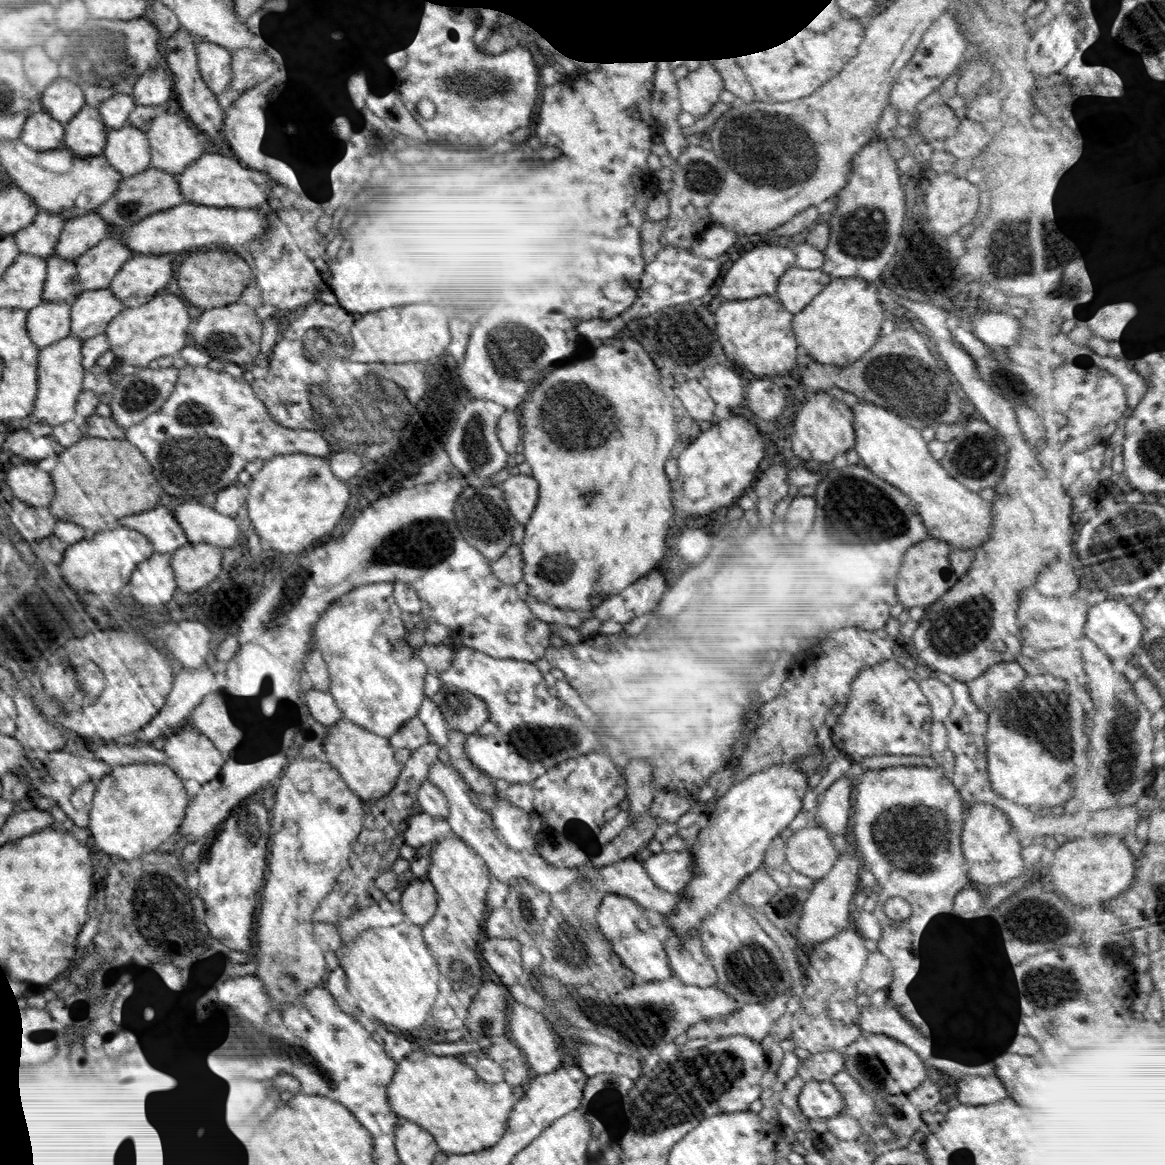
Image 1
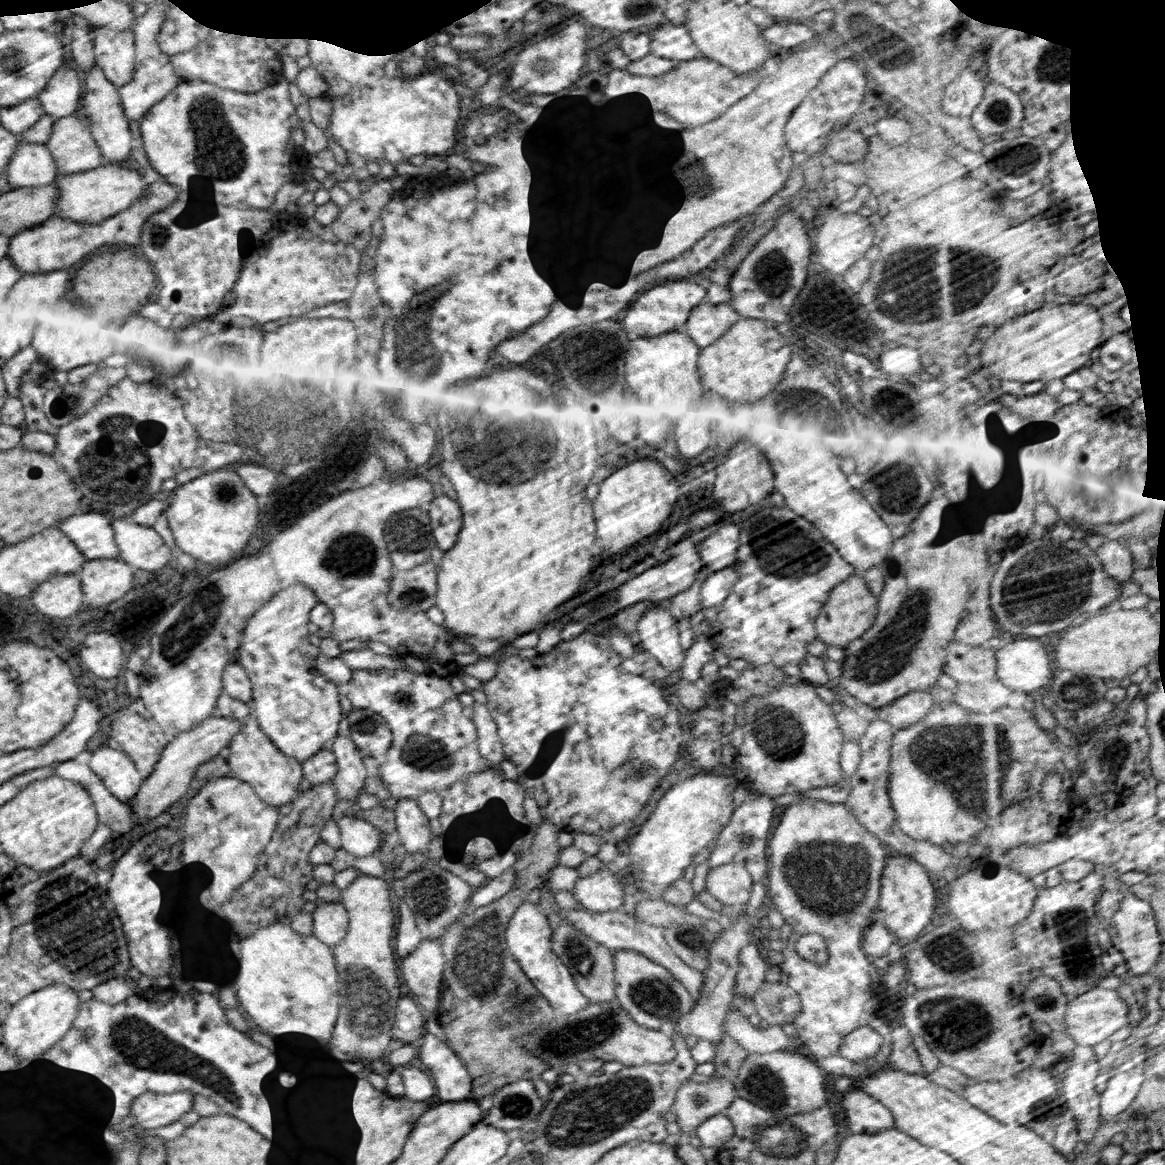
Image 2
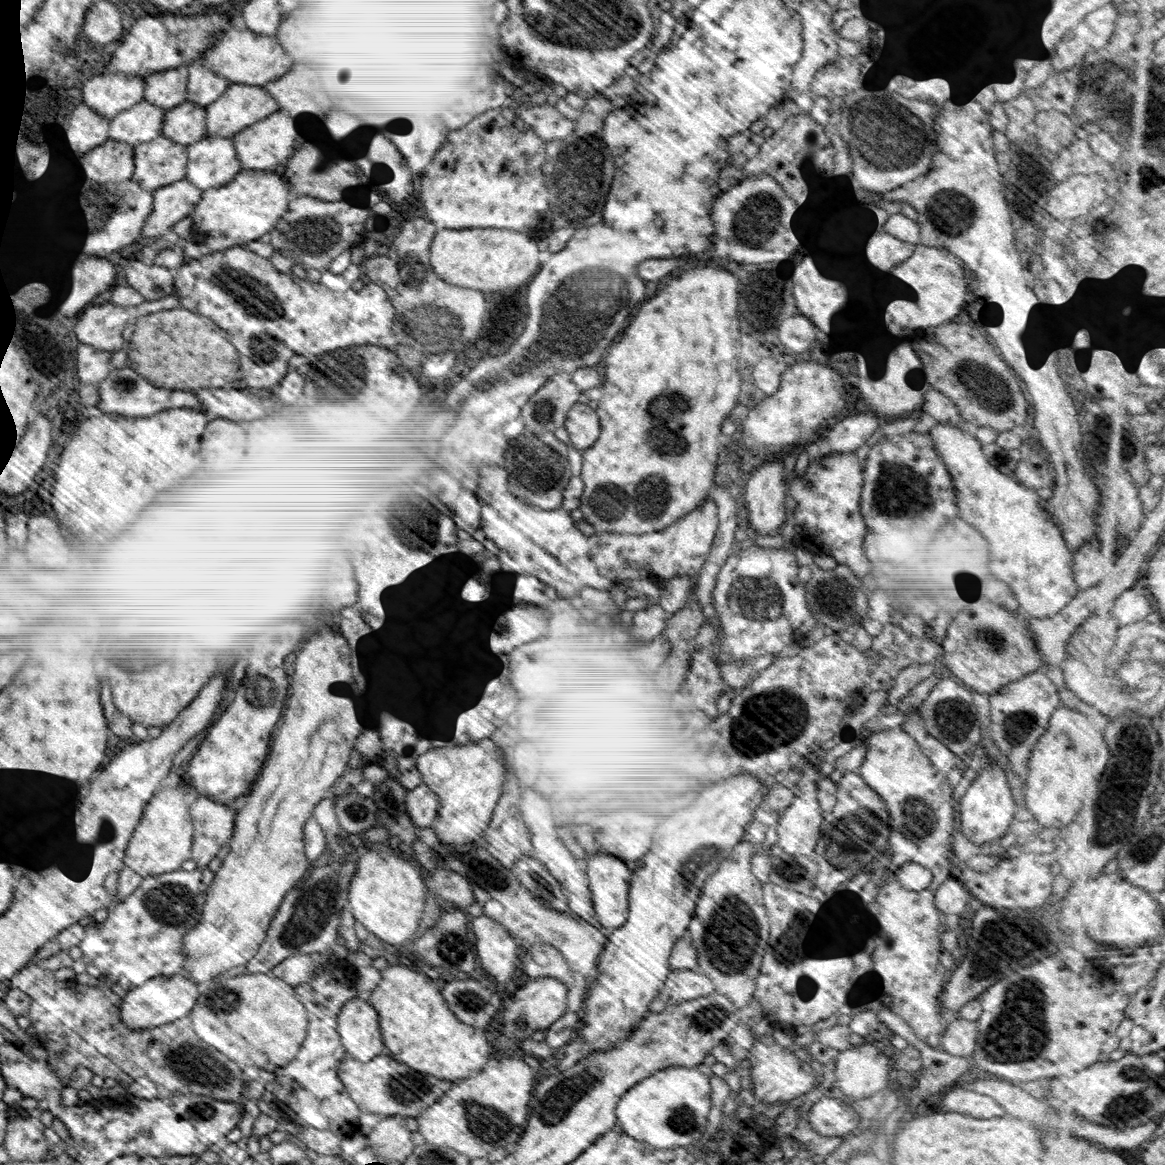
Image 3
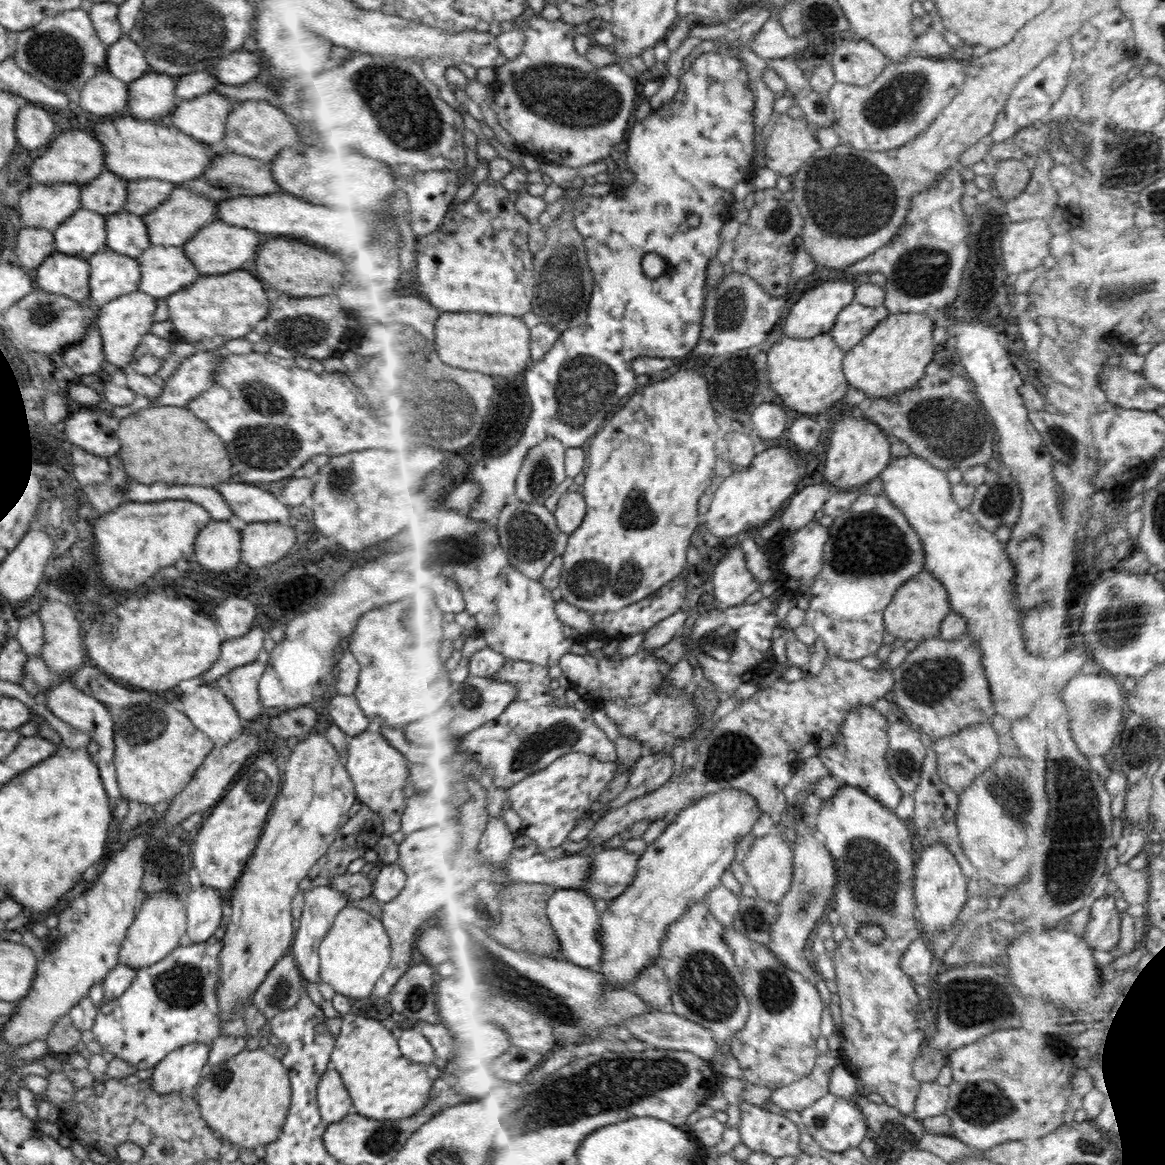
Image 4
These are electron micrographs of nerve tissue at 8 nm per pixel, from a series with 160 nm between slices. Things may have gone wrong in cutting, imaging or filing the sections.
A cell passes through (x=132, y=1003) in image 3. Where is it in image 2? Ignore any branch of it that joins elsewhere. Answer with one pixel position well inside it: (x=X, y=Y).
(x=150, y=1110)

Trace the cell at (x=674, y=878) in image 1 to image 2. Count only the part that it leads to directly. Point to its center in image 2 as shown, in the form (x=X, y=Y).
(x=601, y=890)

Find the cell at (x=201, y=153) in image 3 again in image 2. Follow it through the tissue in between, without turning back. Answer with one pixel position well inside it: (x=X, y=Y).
(x=7, y=330)

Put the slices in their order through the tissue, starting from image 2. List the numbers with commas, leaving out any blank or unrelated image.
2, 1, 4, 3

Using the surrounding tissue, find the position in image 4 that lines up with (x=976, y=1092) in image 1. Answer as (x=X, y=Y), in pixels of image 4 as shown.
(x=906, y=1157)

